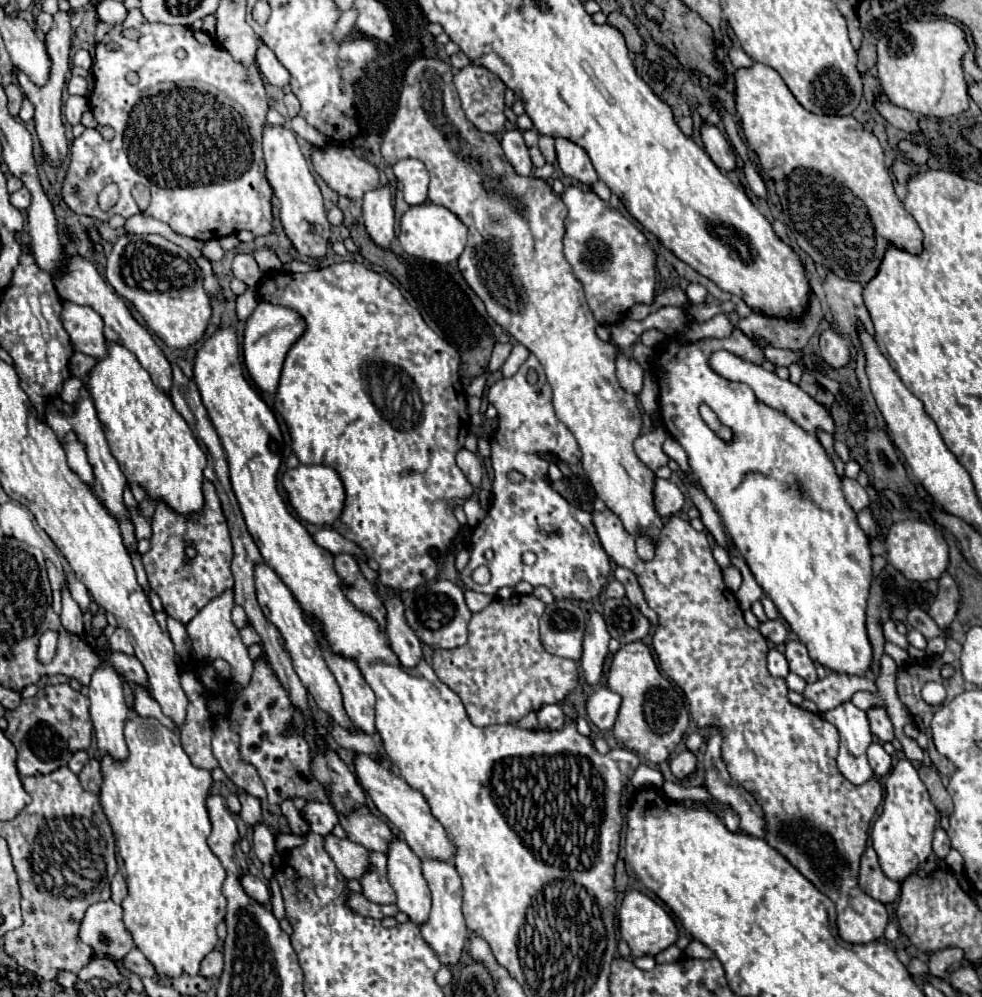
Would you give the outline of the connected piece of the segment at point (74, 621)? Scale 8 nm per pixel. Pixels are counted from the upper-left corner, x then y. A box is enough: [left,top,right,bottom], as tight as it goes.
[61,585,83,635]

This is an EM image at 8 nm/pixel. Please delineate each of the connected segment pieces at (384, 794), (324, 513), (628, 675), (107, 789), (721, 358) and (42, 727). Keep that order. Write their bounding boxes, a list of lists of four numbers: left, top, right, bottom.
[[353,755,455,861],[283,465,345,525],[607,641,689,763],[99,719,225,979],[709,351,835,435],[5,685,93,777]]

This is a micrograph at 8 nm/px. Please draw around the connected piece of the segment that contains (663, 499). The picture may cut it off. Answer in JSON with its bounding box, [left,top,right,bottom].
[655,479,685,517]

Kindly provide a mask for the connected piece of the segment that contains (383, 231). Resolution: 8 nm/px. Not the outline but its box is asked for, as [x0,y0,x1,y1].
[363,187,395,249]

